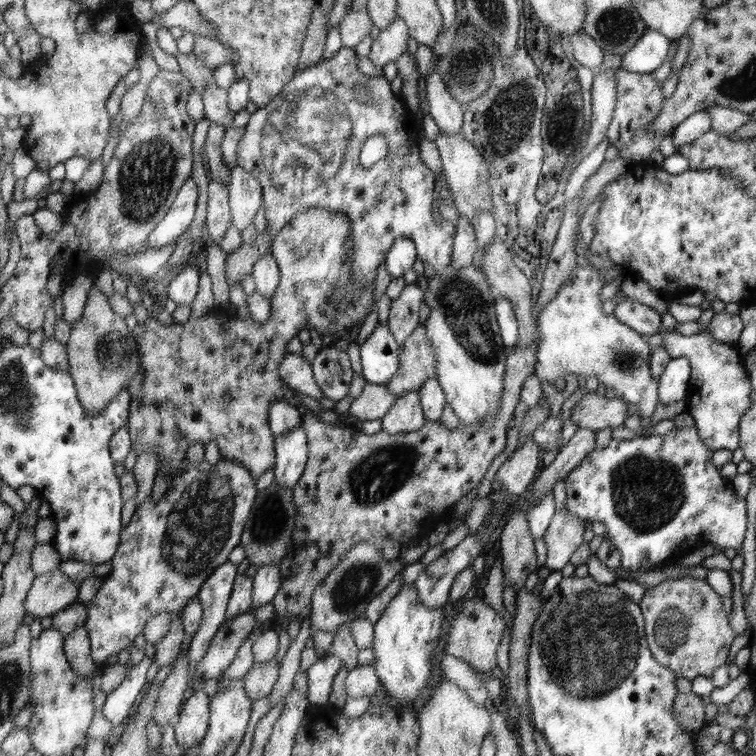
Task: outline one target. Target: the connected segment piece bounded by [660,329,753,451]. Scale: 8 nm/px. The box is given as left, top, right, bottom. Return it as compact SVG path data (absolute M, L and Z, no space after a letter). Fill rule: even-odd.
M675 329L672 332L660 330L664 336L664 347L671 358L686 357L691 364L690 390L684 398L686 411L692 415L695 428L711 450L739 448L740 419L752 406L750 400L750 377L744 358L736 344L717 341L711 332L702 331L692 336L682 336Z

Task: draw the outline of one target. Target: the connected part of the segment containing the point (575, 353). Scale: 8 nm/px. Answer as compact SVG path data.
M579 265L572 272L570 278L562 284L557 295L549 300L537 316L537 334L539 342L536 348L536 362L534 374L538 377L539 383L554 386L557 391L561 391L566 385L566 378L574 374L580 382L588 378L597 378L605 388L615 390L616 397L627 402L632 411L641 418L640 434L648 432L649 436L654 434L654 427L650 426L650 416L659 402L659 381L651 371L651 352L654 347L648 344L648 337L640 334L639 331L632 330L627 323L620 322L614 314L605 314L602 309L602 298L600 290L604 288L604 275L600 269L594 267L584 267Z

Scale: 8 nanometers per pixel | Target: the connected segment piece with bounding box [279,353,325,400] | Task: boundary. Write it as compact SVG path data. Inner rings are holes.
M287 353L279 365L279 373L283 381L297 393L306 394L318 400L325 396L323 388L315 378L315 369L302 354Z

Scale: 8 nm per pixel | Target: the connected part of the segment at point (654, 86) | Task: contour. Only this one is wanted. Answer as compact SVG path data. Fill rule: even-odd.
M622 68L615 70L616 83L618 83L618 94L616 94L616 105L613 119L607 130L609 144L619 150L619 155L627 158L634 165L640 165L644 160L650 159L652 152L659 150L664 135L649 131L658 113L664 105L664 92L662 83L659 83L653 73L634 73Z

